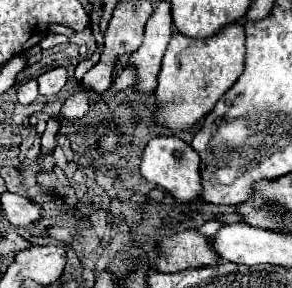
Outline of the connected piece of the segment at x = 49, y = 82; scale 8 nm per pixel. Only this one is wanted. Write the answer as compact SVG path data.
M57 67L57 69L51 69L47 73L41 73L37 77L37 83L39 83L39 95L57 95L63 85L67 83L67 69L63 67Z

